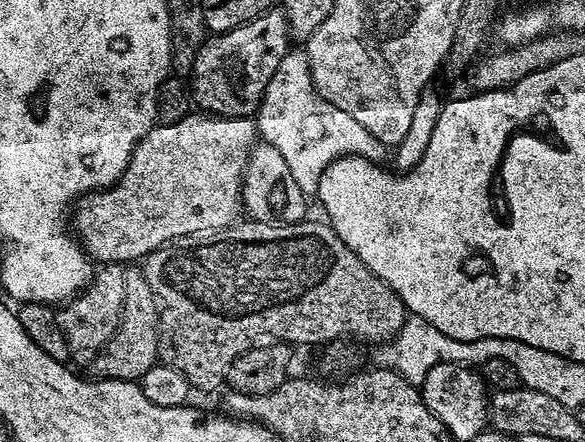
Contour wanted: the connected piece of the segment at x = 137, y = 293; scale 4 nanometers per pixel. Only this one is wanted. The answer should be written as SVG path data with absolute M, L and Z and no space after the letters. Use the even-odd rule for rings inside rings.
M136 266L123 269L124 288L122 284L122 299L124 315L120 317L120 328L108 339L106 347L92 361L91 371L97 377L106 380L139 381L151 367L158 364L160 355L160 317L156 295L150 290L150 282L146 282L143 271Z

